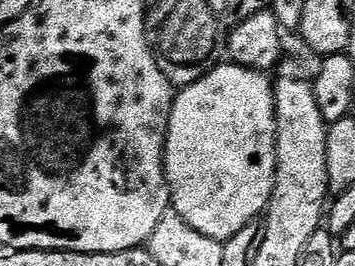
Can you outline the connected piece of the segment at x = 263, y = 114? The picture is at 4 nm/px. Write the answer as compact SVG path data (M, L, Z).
M221 62L214 70L210 70L198 82L183 85L175 93L172 102L172 113L168 123L168 137L164 143L164 173L170 185L170 204L175 215L182 217L198 234L206 234L206 238L214 238L221 242L226 242L238 234L247 224L253 223L256 216L267 209L272 192L276 189L276 90L273 81L262 72L246 70L242 66L231 62Z

